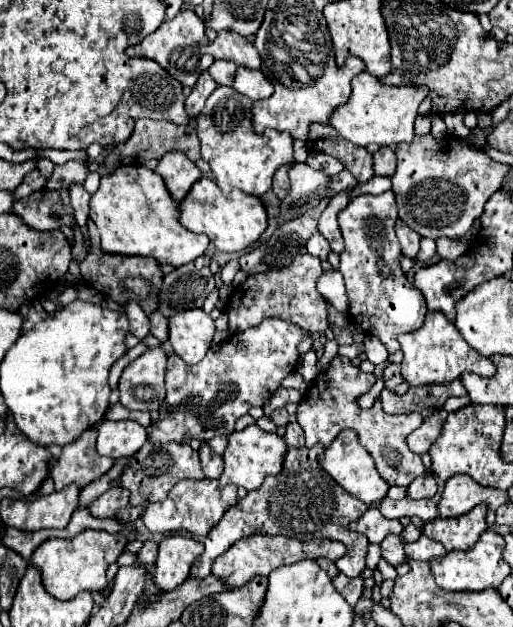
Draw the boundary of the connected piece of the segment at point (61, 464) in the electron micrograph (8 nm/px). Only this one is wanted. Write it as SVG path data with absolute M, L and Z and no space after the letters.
M89 428L75 442L63 446L63 454L51 466L55 490L61 490L67 484L77 484L83 488L101 478L113 466L113 458L101 458L101 454L95 450L95 440L97 430Z

